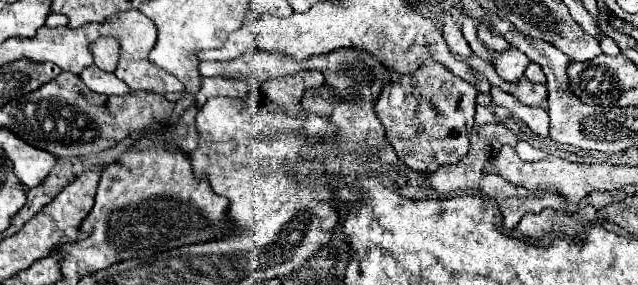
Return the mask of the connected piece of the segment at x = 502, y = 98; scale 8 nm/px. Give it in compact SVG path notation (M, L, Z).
M491 88L491 100L493 100L493 104L507 108L513 118L525 122L531 132L535 132L543 138L549 136L549 114L547 114L547 110L543 110L539 106L525 106L515 96L503 92L501 88Z

